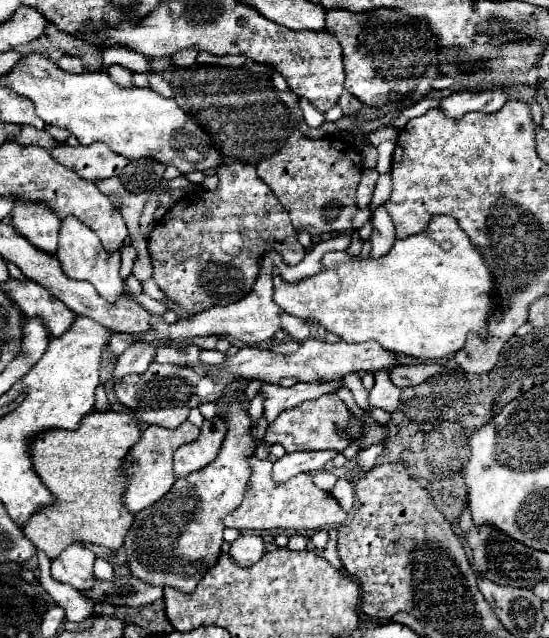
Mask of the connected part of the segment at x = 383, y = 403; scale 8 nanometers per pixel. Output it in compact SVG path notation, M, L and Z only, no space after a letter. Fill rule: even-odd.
M377 371L375 373L375 387L369 393L369 405L371 407L381 407L385 411L395 411L397 401L399 401L399 389L391 383L387 371Z

